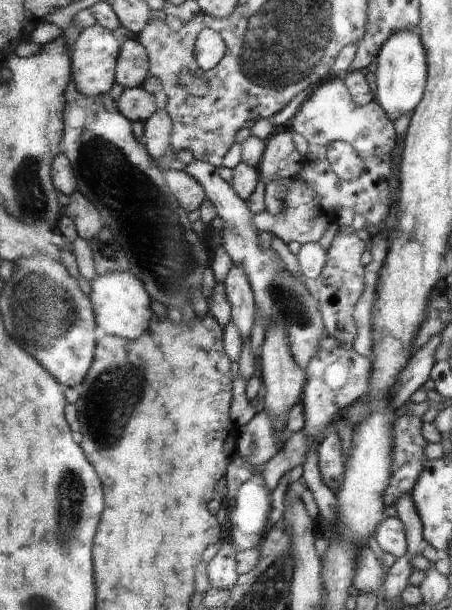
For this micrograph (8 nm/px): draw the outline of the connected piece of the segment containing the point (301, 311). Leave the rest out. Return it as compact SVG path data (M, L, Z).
M194 159L184 168L184 171L201 183L203 190L206 190L207 198L215 207L216 214L221 218L222 246L235 265L241 264L245 268L254 294L256 310L259 310L263 324L266 328L269 328L273 322L285 326L285 332L289 336L291 356L295 363L305 371L309 362L317 356L317 352L321 348L321 338L325 332L325 323L319 310L314 288L305 285L303 280L295 278L288 272L283 263L279 263L279 259L275 258L277 254L271 248L263 250L259 246L259 235L255 227L251 226L251 218L254 218L254 215L247 208L246 201L241 200L233 187L221 178L217 172L218 168Z

